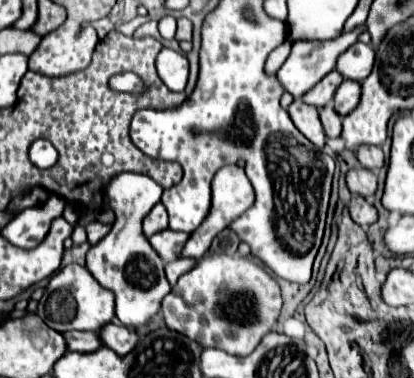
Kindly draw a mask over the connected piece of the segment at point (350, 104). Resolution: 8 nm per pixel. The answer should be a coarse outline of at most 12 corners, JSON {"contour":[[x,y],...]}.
{"contour":[[343,80],[333,106],[347,116],[359,106],[361,84]]}

